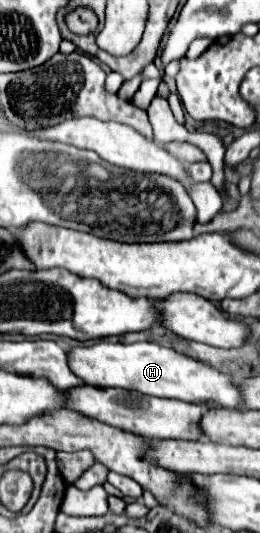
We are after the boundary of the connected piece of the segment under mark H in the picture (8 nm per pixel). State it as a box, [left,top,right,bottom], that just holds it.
[67,342,239,408]

